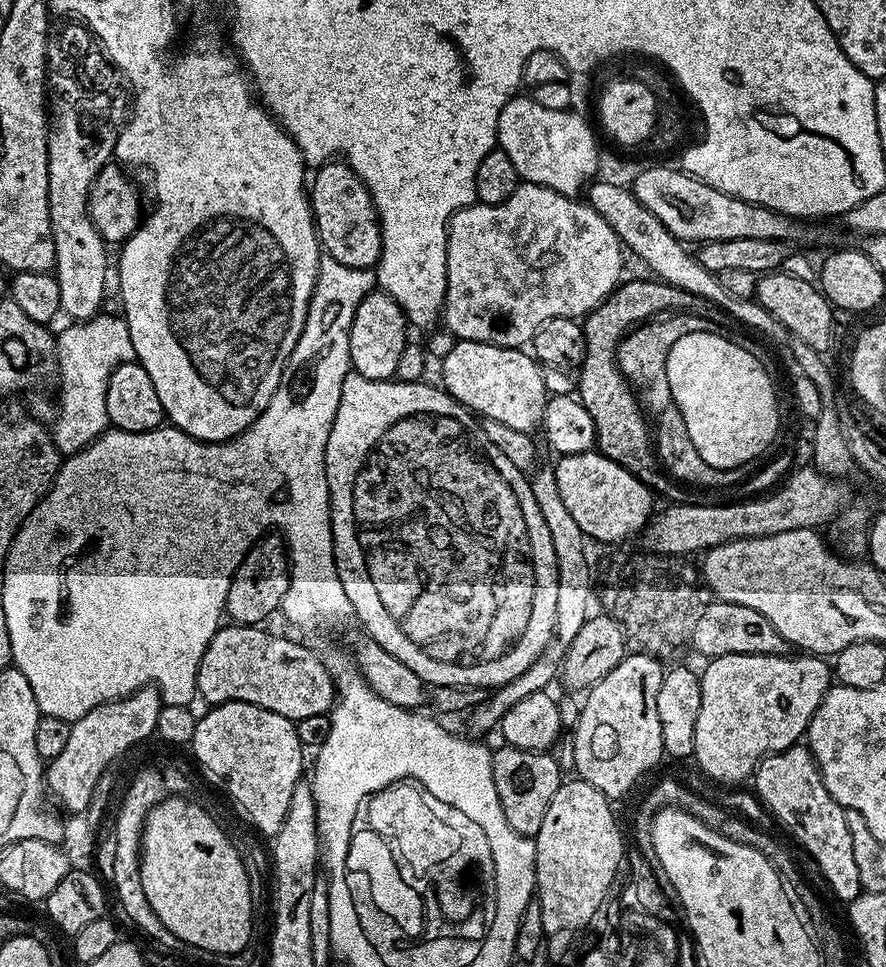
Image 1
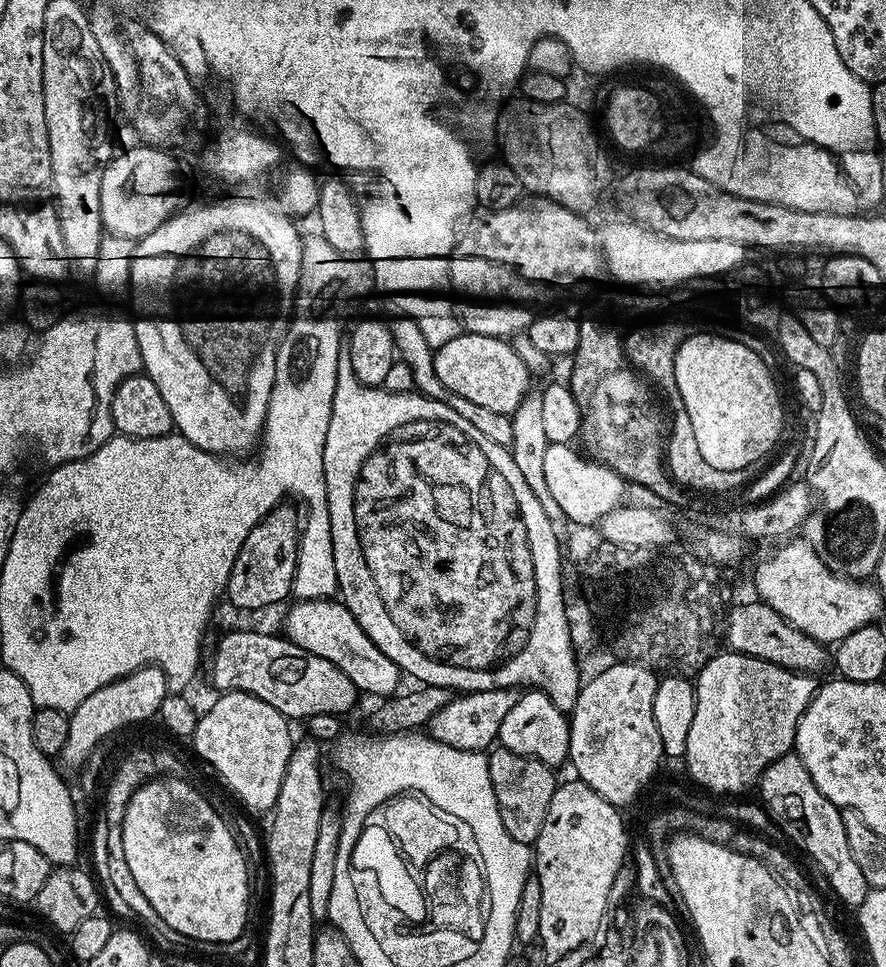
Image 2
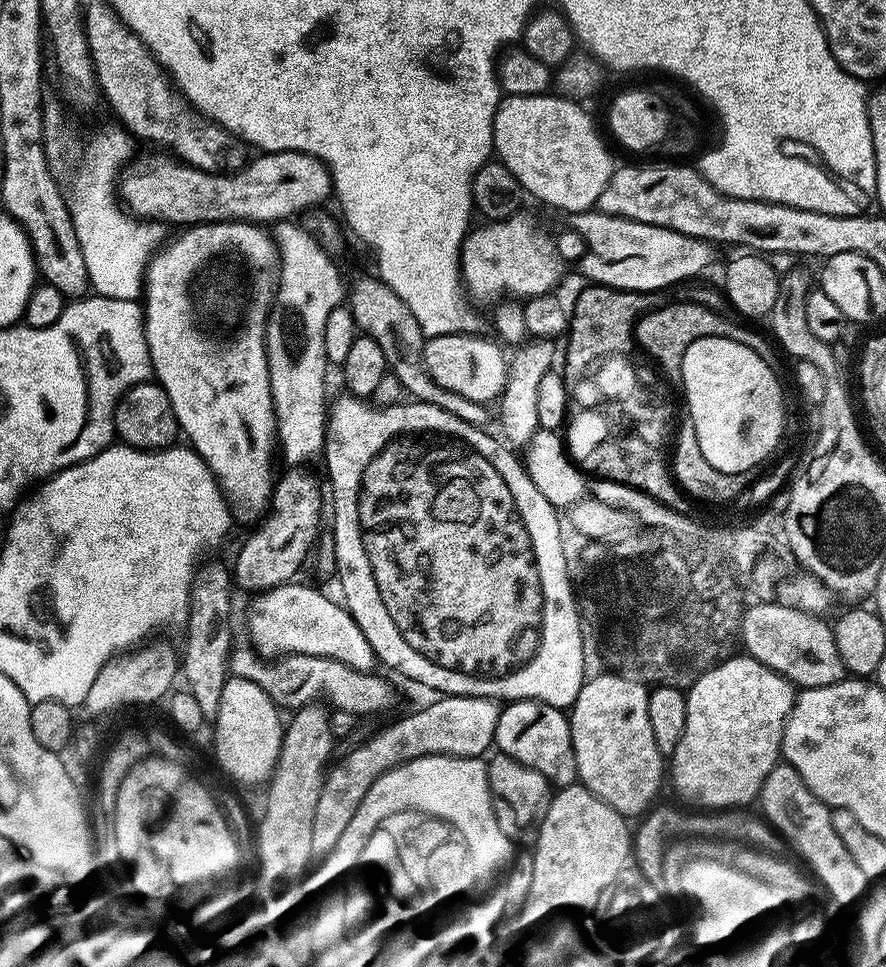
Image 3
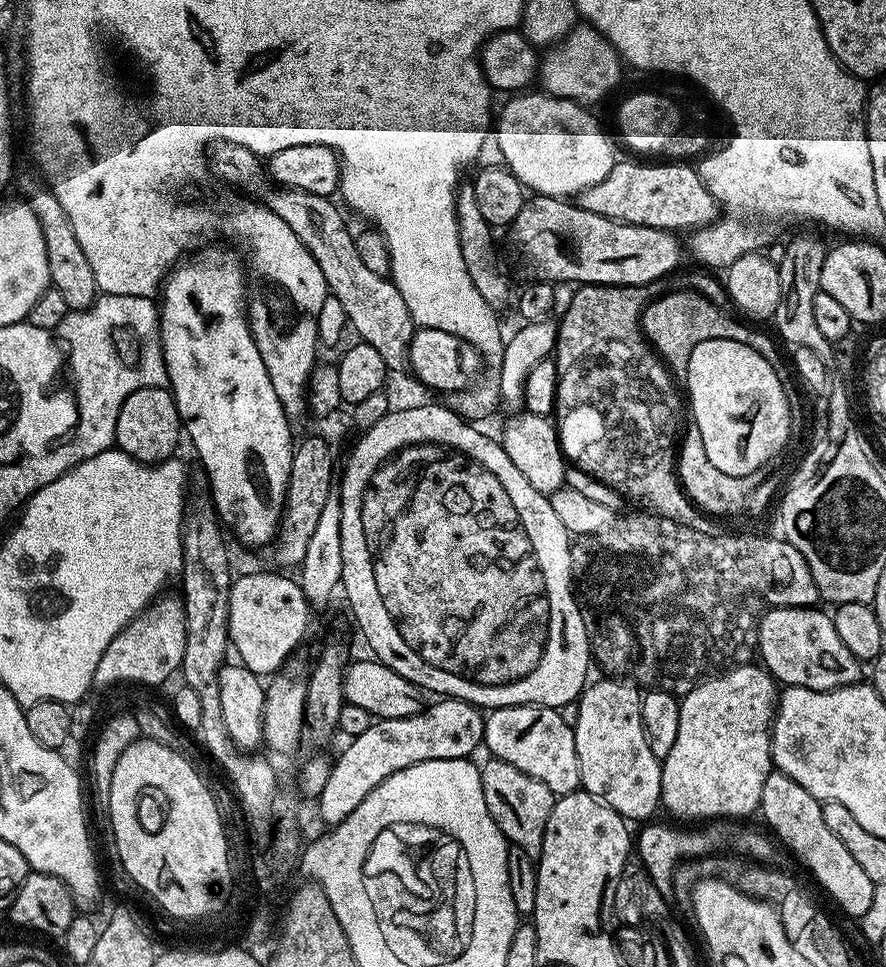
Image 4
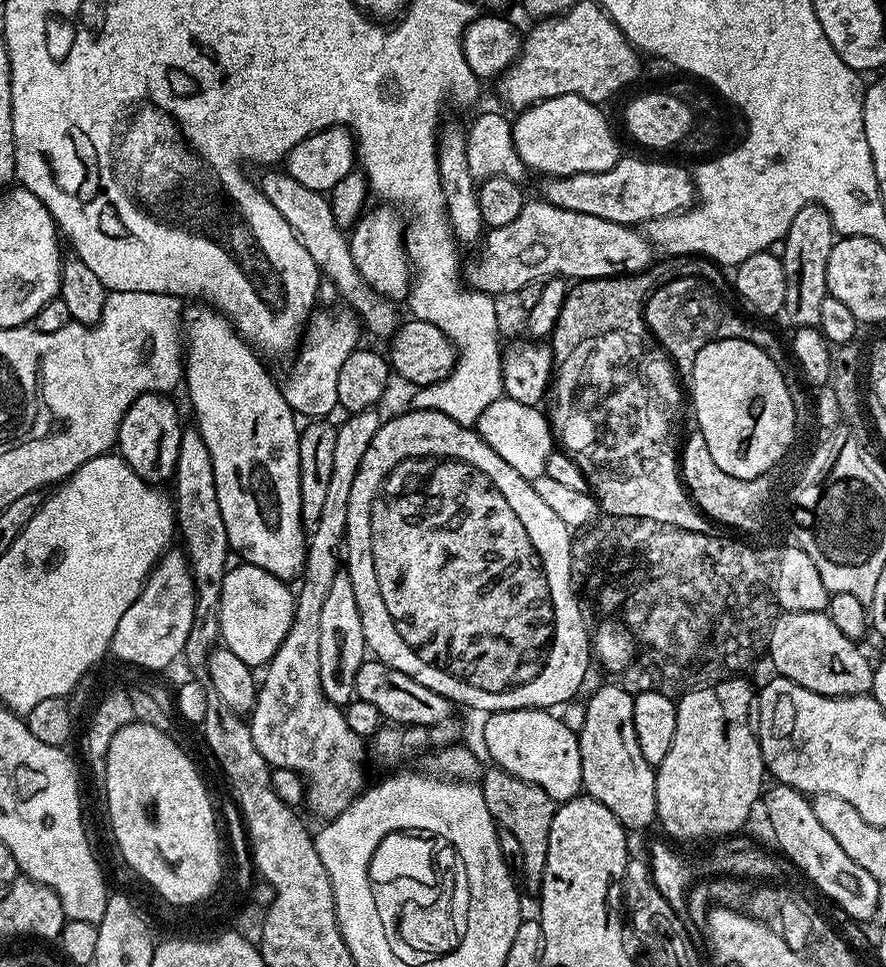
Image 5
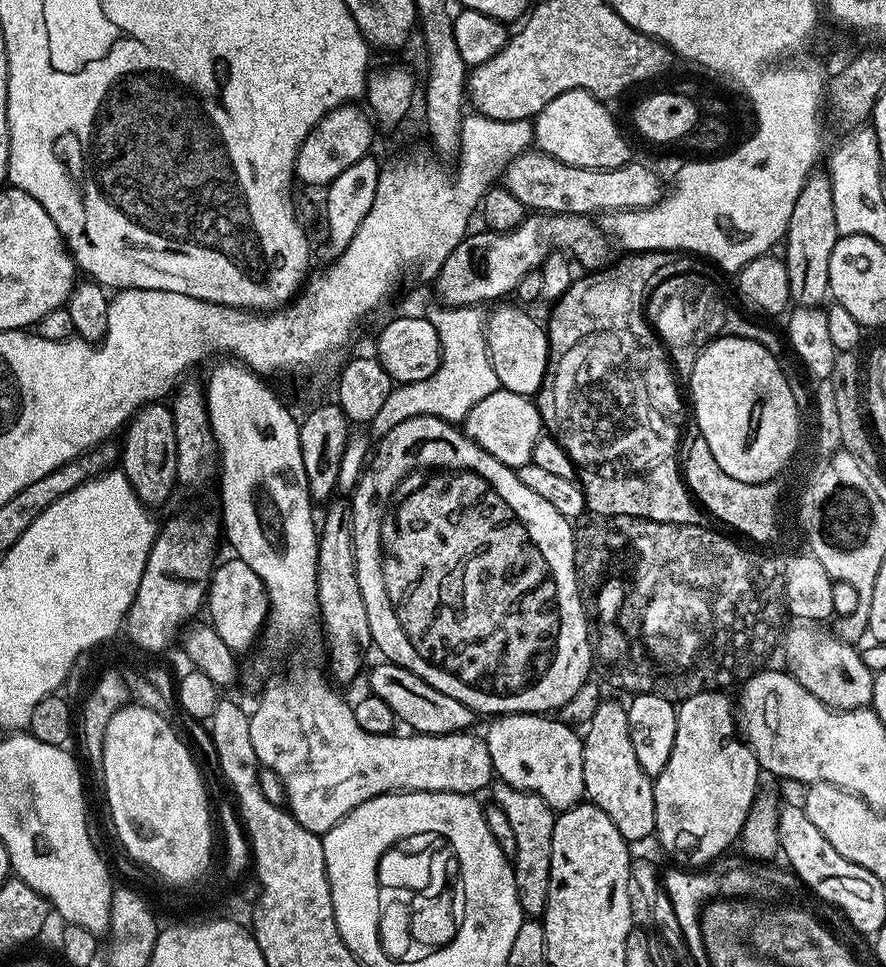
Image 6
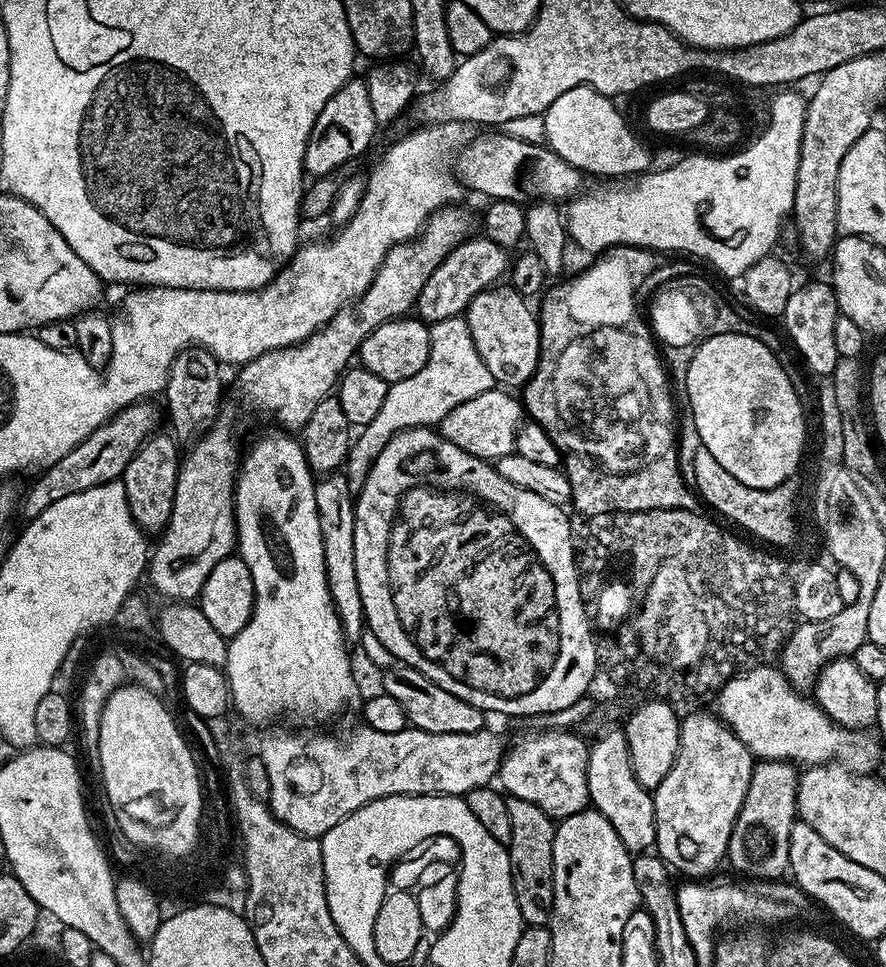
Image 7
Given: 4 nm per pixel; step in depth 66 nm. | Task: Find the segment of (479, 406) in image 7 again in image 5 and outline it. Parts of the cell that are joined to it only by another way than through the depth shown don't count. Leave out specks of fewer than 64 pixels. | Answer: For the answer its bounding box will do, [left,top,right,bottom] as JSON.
[475,398,554,481]

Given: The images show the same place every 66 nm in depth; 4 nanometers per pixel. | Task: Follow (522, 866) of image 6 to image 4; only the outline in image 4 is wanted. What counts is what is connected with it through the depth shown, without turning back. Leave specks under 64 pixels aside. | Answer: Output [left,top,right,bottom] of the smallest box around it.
[479,758,558,857]

